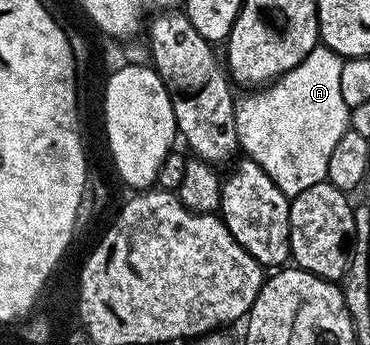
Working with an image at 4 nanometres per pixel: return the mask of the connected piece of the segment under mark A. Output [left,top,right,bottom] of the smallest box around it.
[236,43,350,199]

